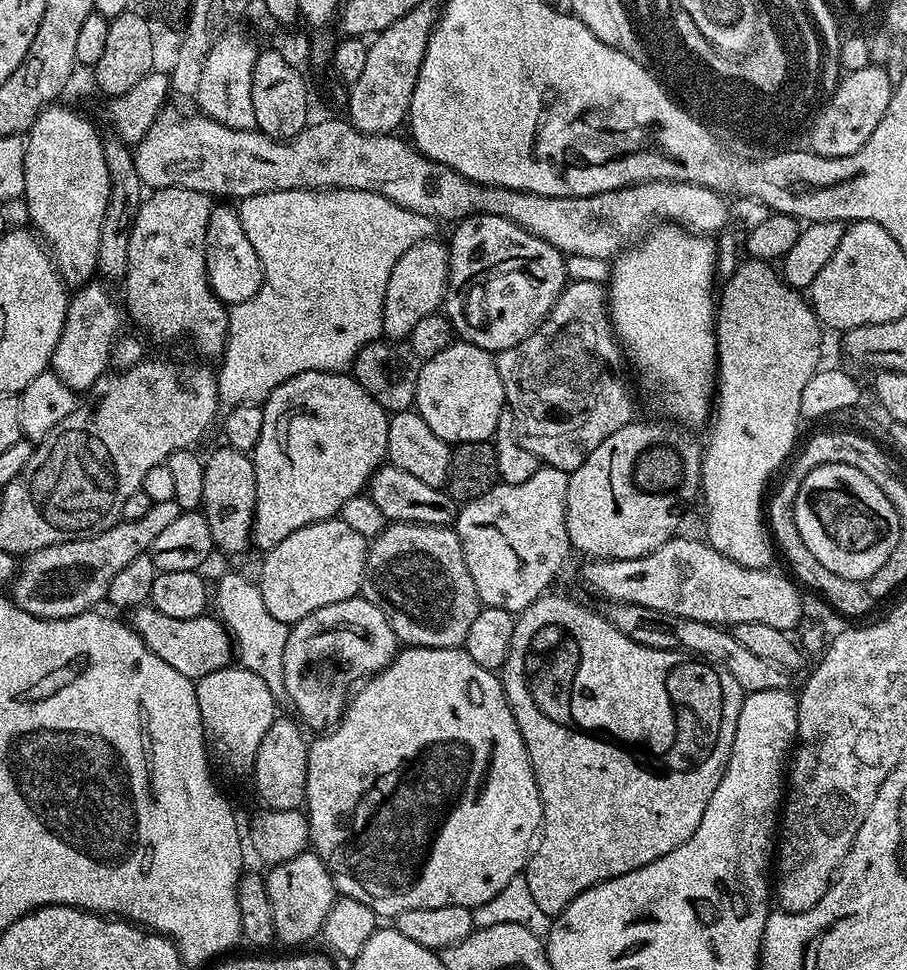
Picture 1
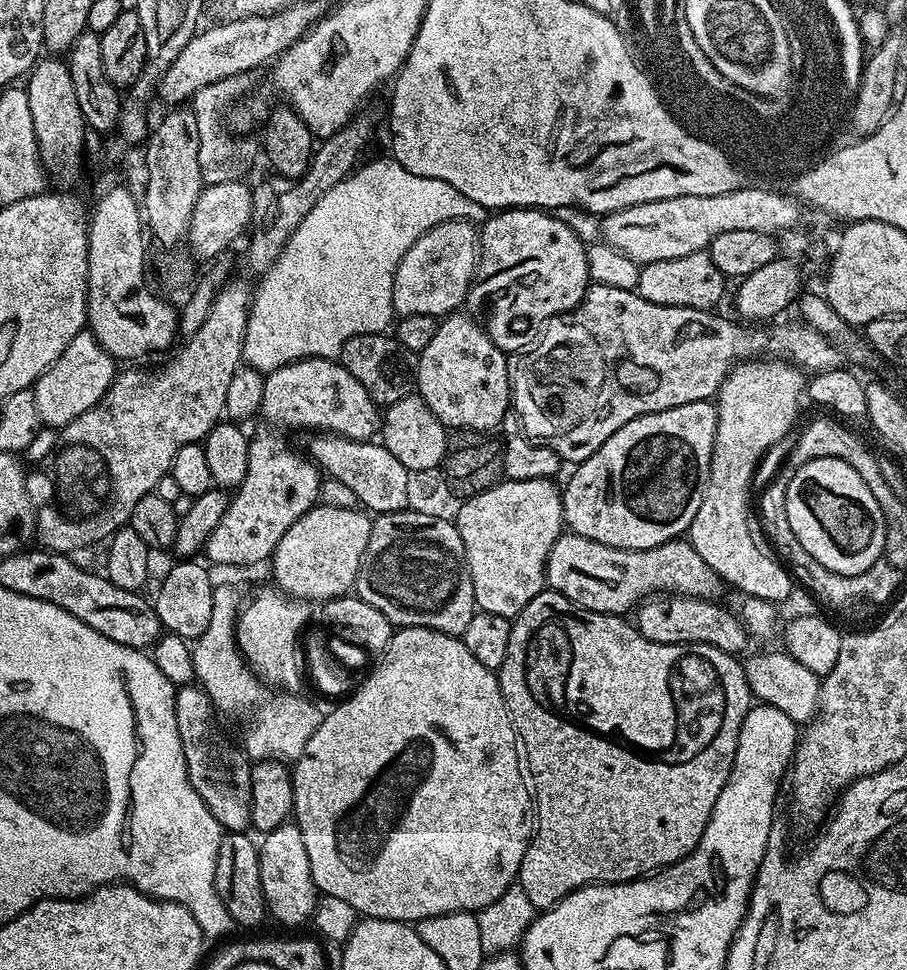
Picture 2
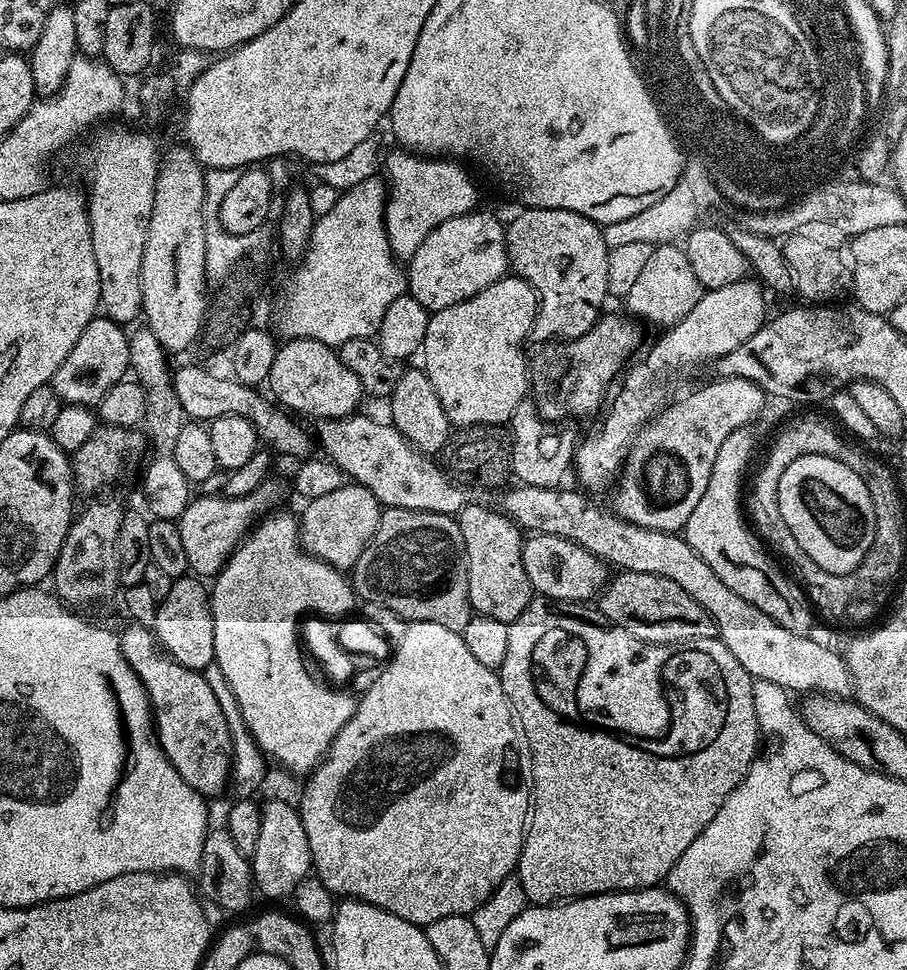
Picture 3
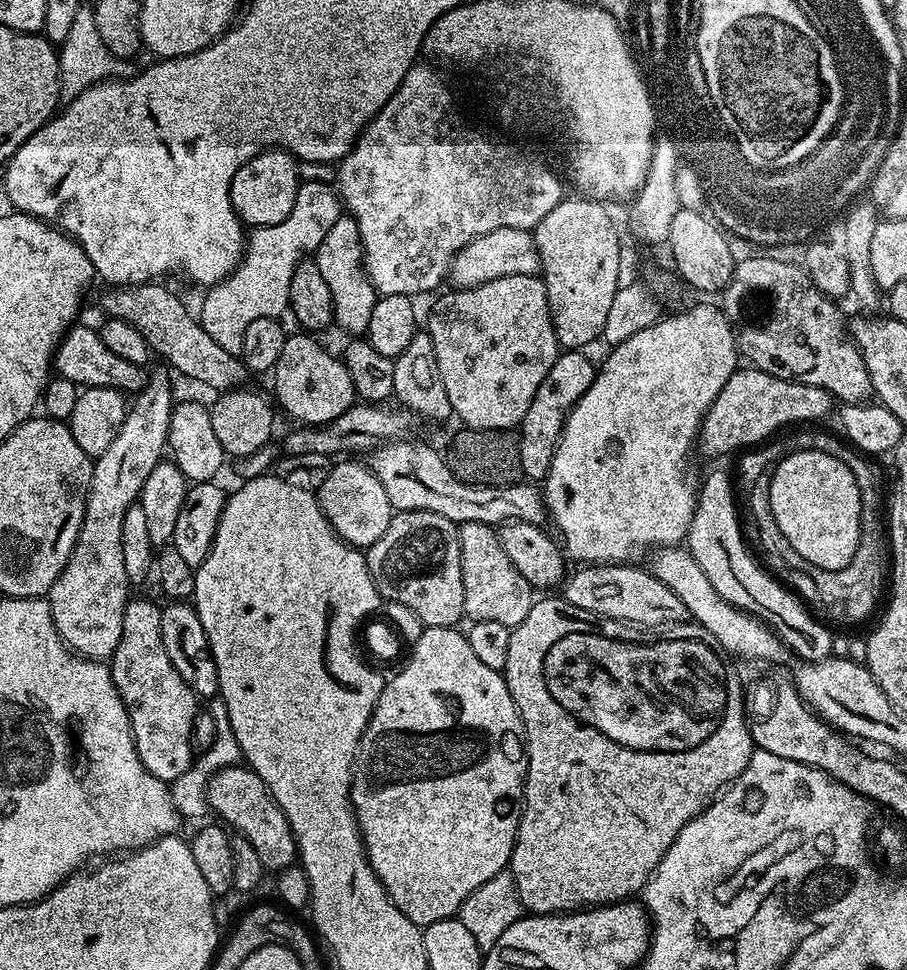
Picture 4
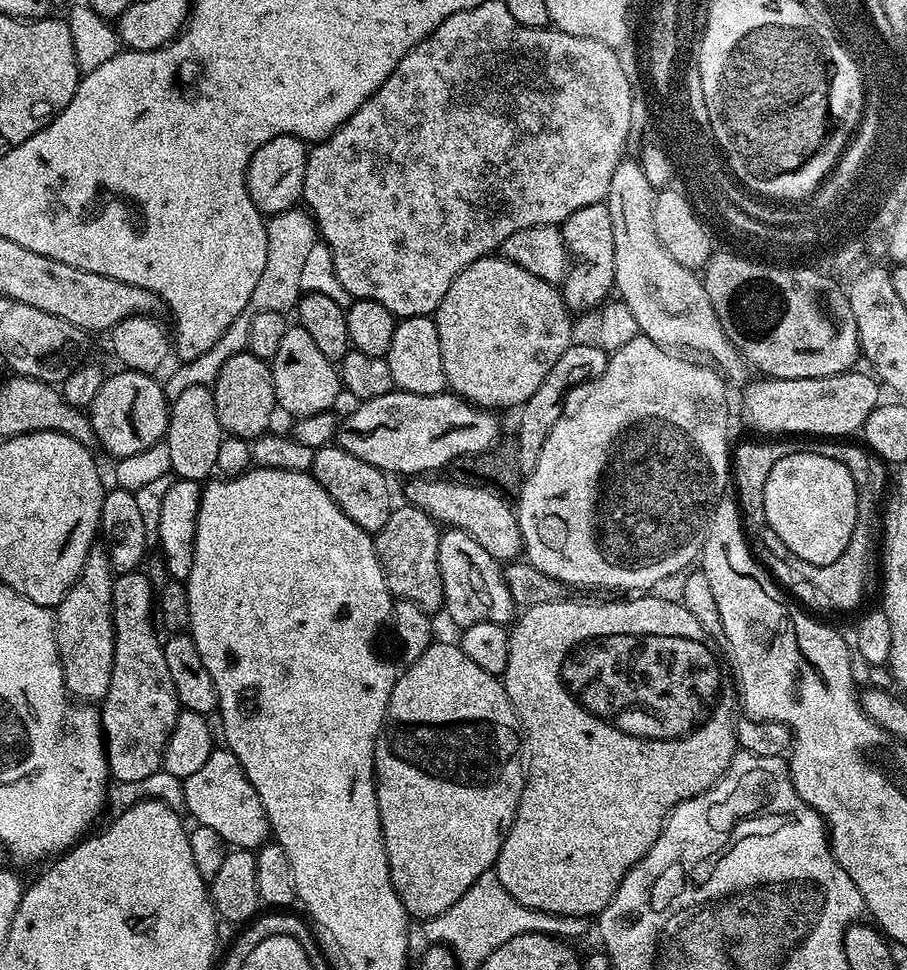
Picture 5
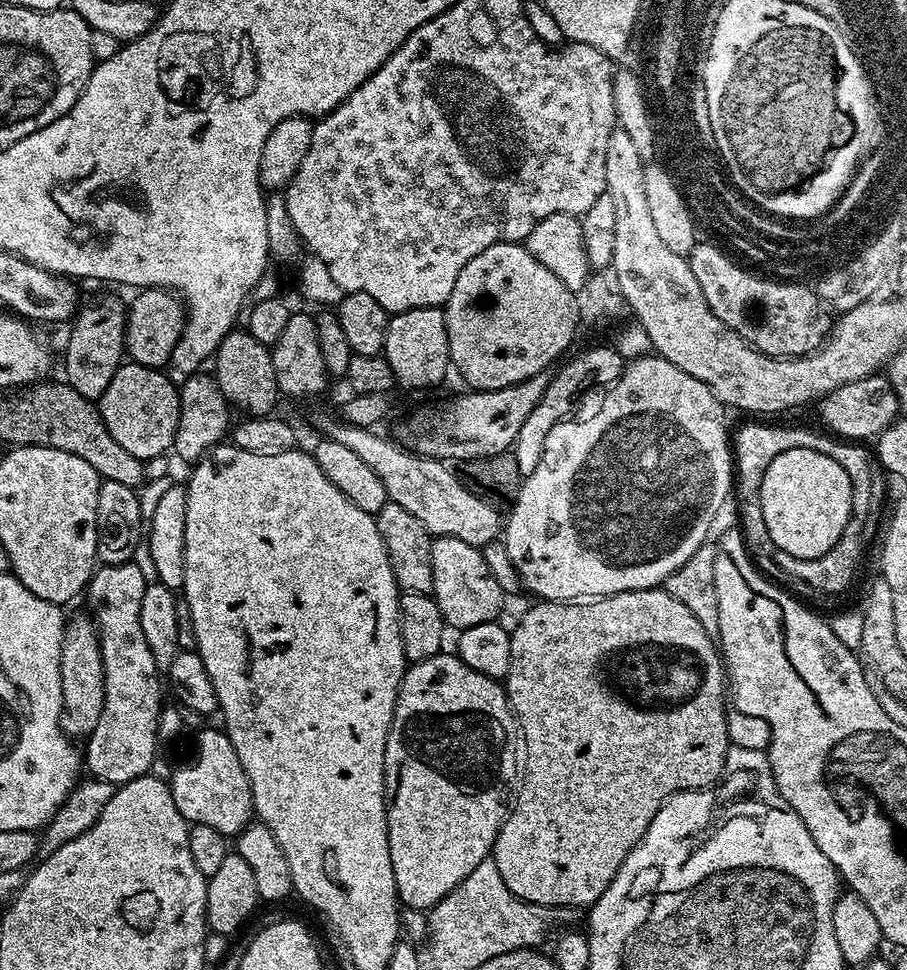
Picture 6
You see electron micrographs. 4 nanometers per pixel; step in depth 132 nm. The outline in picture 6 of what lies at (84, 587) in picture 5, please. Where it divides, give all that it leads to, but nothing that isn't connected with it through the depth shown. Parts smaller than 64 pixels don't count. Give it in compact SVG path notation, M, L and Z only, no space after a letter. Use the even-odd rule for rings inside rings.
M91 615L67 617L64 625L62 658L62 694L60 695L60 729L69 738L91 736L98 718L102 718L104 701L104 663L100 649L100 636L96 632L96 621Z

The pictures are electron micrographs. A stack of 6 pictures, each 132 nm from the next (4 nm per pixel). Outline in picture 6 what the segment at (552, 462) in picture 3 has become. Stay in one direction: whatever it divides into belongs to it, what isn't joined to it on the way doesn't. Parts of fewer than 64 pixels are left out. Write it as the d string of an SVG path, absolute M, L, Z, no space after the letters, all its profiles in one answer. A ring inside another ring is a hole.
M612 346L588 348L585 352L578 353L573 360L567 360L565 359L555 369L550 386L546 386L546 394L542 394L542 398L534 406L534 410L530 410L526 422L522 422L522 430L518 430L518 438L512 443L510 451L518 462L518 470L525 477L534 474L534 466L538 466L538 458L542 458L542 446L546 446L546 434L550 434L550 430L554 430L554 426L565 423L571 417L568 415L571 414L576 399L587 388L592 388L595 384L604 384L603 386L615 384L626 367L624 357L619 356L615 347Z

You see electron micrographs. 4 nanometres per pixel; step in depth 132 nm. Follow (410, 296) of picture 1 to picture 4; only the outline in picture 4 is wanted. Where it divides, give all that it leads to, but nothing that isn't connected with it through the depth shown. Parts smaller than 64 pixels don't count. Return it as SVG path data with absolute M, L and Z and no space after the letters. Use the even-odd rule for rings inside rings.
M527 228L514 230L490 230L490 234L482 234L474 238L462 250L458 250L452 264L448 267L447 279L452 280L451 287L473 288L486 282L494 282L494 278L510 278L511 276L540 276L540 255L536 245L536 237Z

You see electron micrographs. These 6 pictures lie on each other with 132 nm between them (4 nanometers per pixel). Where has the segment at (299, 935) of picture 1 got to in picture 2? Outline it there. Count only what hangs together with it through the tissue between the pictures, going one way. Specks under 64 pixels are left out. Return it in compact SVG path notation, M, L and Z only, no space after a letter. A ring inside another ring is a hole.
M285 822L278 826L273 832L267 833L259 841L260 850L260 873L262 874L262 894L266 905L266 912L269 917L272 916L280 924L285 924L285 929L296 930L299 924L307 925L312 919L316 909L318 893L316 883L310 874L310 858L306 858L306 845L302 843L302 834L300 828L295 822Z

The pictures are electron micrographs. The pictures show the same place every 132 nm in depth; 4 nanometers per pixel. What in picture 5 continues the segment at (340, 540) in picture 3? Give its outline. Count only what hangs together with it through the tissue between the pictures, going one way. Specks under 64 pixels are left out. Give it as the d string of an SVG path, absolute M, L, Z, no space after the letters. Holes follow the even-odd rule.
M338 446L318 448L310 475L328 491L330 498L334 498L346 518L350 518L350 522L357 524L363 532L375 534L386 526L386 518L390 518L394 507L392 496L388 493L389 477L380 469L370 466L370 462L362 462L362 458L354 458L354 454Z

